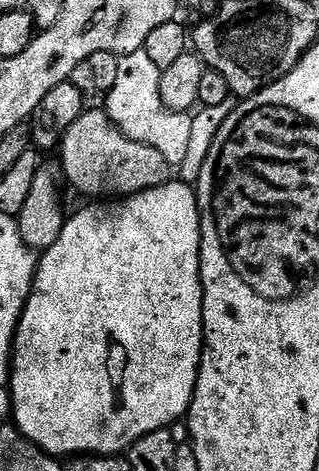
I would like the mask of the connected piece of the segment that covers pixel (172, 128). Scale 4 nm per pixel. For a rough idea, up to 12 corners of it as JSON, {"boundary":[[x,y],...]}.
{"boundary":[[143,49],[123,55],[106,112],[179,168],[193,115],[162,104]]}

